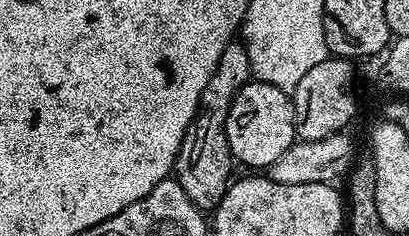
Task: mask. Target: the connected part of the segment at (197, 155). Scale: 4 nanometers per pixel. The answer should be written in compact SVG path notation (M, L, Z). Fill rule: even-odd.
M232 41L225 53L221 53L221 61L217 61L217 69L213 69L209 85L205 85L205 93L201 93L195 121L185 133L179 157L175 161L174 178L178 179L181 189L185 189L189 201L193 201L198 211L214 212L225 197L229 180L232 178L231 163L233 164L225 133L225 121L229 117L236 91L240 91L244 85L252 82L252 79L249 53L243 48L242 42Z

